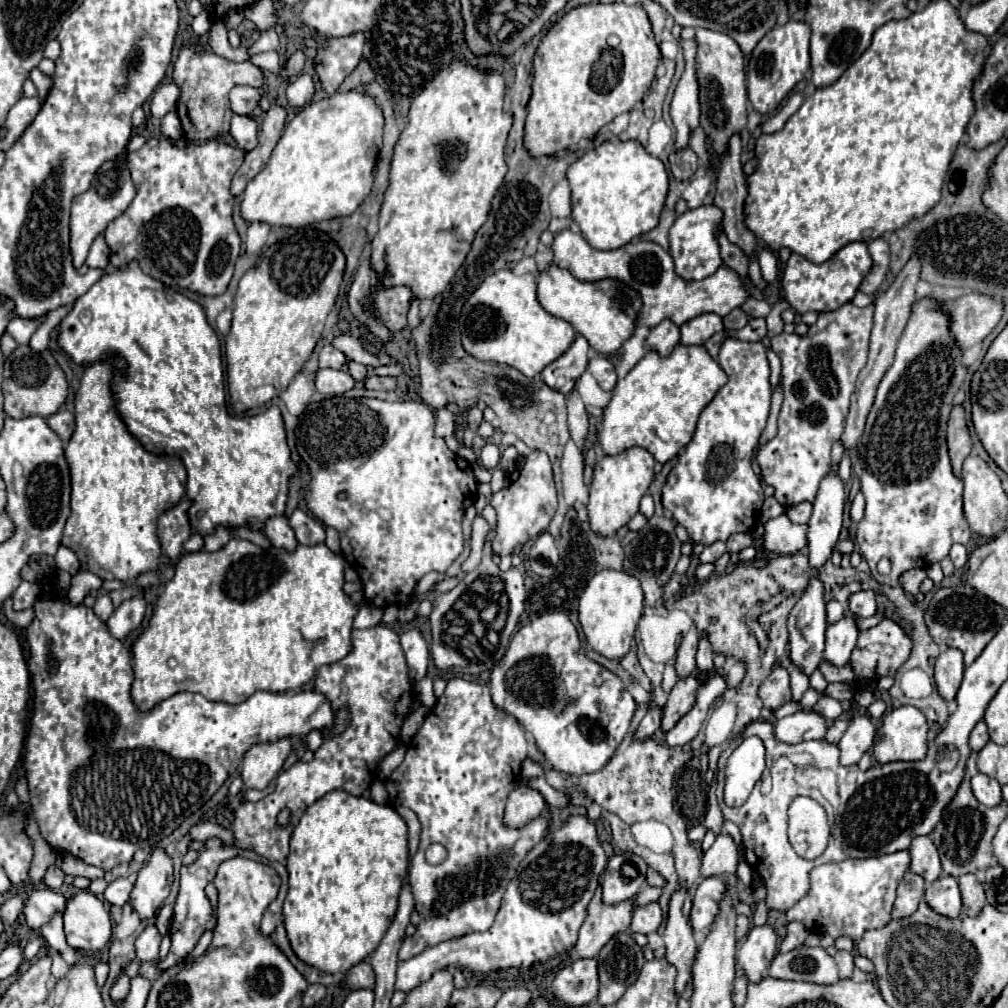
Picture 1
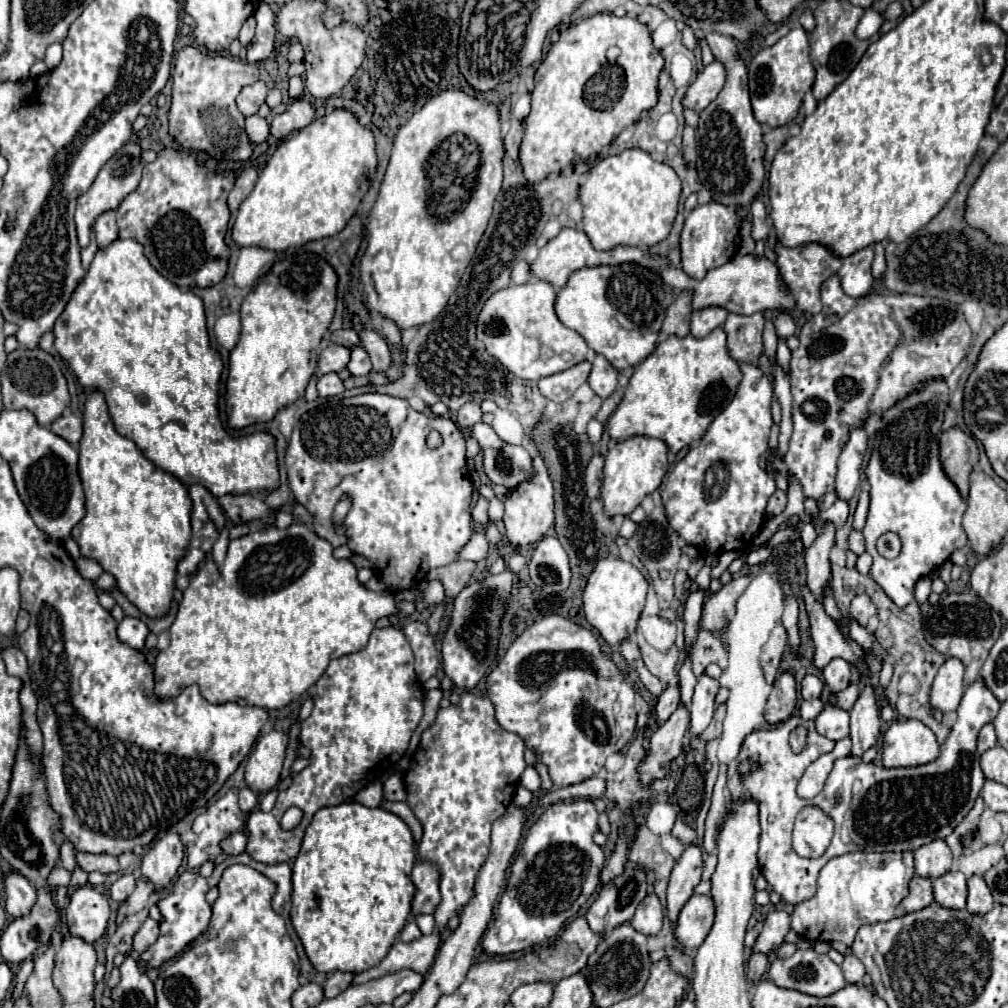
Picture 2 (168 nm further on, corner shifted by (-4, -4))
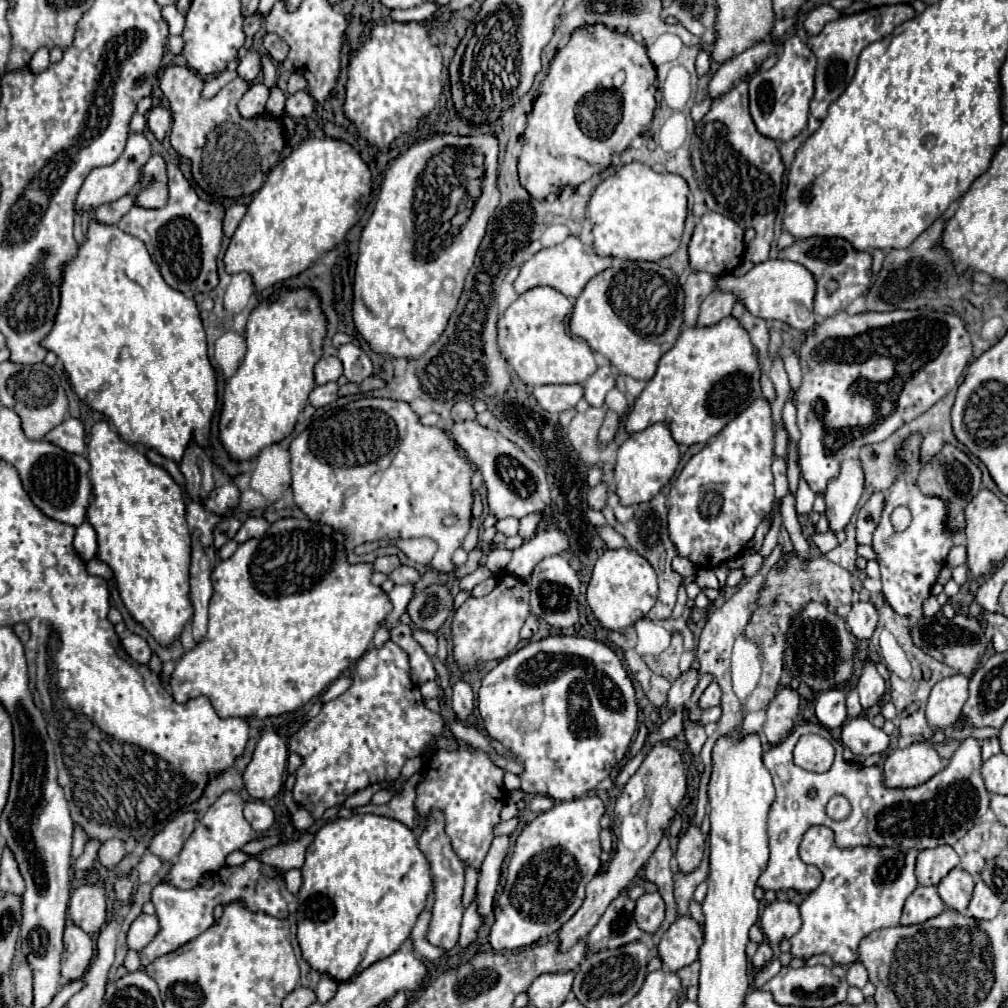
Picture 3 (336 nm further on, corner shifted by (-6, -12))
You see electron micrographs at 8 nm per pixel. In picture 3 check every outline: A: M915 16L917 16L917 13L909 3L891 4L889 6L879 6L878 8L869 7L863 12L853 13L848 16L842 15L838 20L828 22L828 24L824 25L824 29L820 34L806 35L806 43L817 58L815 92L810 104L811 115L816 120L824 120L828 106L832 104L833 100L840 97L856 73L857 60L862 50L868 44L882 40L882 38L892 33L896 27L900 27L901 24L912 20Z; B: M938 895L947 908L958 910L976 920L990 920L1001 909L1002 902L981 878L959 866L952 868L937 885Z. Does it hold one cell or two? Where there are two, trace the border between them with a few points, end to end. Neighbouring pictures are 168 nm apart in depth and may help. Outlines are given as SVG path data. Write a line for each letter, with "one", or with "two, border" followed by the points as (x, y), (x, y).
A: one
B: two, border (976, 877), (972, 895), (965, 913)

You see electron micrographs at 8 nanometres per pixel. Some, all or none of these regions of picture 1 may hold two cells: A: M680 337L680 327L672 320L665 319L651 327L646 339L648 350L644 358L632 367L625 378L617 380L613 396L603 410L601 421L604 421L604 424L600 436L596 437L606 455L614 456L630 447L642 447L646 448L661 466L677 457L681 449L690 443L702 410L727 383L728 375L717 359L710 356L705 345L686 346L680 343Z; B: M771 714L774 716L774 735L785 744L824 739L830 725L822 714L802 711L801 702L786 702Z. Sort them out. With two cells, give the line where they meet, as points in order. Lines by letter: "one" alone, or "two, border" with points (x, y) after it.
A: two, border (679, 342), (670, 353), (664, 356), (655, 349), (650, 348), (648, 350)
B: two, border (801, 711), (796, 711), (774, 720)

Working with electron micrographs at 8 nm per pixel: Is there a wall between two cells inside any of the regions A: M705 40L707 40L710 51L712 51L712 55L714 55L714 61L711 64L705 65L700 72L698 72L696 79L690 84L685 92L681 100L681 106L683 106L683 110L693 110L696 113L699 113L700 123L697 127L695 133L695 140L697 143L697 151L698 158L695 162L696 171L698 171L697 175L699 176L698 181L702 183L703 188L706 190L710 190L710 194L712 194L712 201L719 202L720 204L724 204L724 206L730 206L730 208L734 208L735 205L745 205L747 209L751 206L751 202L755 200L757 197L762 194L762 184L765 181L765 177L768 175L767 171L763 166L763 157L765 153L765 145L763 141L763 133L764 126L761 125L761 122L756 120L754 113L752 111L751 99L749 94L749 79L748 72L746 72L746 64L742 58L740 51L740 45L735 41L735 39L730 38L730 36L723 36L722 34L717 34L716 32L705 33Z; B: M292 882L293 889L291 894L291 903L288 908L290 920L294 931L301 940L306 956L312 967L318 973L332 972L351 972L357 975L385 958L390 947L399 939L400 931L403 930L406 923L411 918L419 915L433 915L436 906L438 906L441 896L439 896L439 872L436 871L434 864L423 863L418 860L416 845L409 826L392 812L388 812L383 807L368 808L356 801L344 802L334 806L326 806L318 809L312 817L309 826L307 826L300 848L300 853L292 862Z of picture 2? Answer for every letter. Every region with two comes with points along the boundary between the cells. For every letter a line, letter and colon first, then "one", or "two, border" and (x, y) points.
A: two, border (715, 60), (722, 64), (724, 82), (719, 92), (699, 113)
B: two, border (418, 860), (409, 875), (410, 881), (414, 886), (414, 893), (410, 902), (411, 917)

